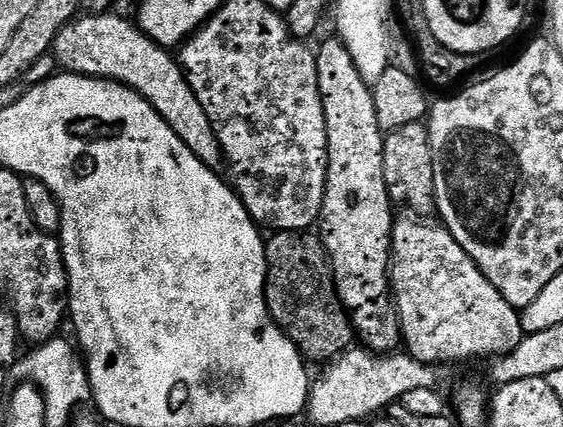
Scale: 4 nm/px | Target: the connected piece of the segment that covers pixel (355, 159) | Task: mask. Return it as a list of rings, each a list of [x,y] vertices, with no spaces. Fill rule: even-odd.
[[[332,37],[315,50],[329,145],[319,237],[329,257],[337,299],[348,314],[360,345],[375,354],[392,354],[403,339],[389,284],[395,207],[389,200],[387,180],[383,180],[385,134],[375,116],[370,83],[359,76],[359,68],[355,68],[340,37]]]

